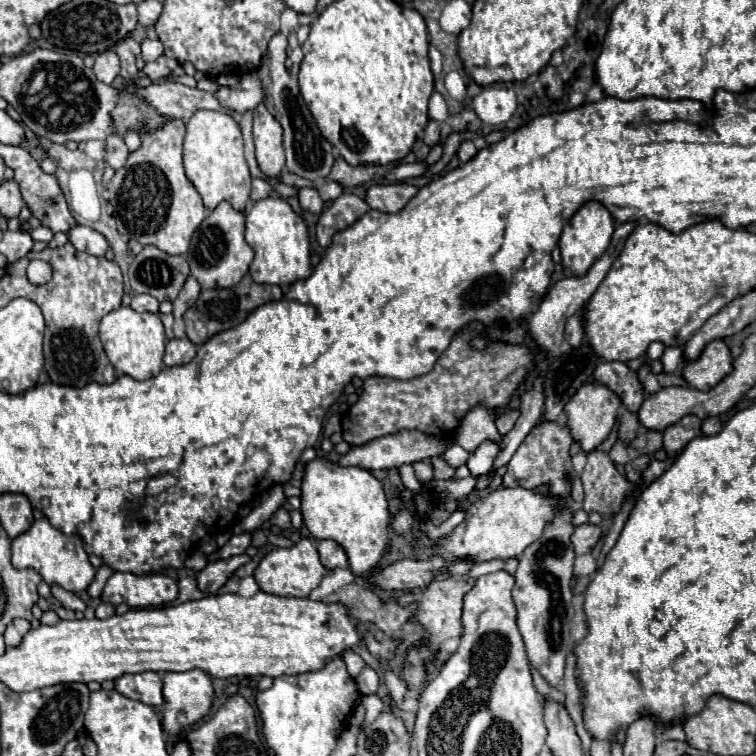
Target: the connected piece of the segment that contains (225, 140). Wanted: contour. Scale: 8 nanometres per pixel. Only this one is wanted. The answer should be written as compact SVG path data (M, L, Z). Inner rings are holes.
M220 110L194 112L186 124L184 168L188 180L196 186L208 210L214 210L222 200L226 200L234 210L244 210L250 196L250 170L244 158L240 124L230 114Z

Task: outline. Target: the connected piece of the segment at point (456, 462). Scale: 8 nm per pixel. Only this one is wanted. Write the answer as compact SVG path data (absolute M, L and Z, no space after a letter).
M454 444L450 450L446 450L446 452L442 454L442 458L444 458L448 464L452 464L454 468L458 468L458 466L466 464L466 460L468 460L468 452L466 452L462 446Z

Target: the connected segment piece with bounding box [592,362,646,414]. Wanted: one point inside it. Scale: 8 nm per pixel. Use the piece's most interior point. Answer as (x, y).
(617, 375)

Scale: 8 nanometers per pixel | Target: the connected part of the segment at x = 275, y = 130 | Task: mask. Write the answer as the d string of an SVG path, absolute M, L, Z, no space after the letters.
M258 104L258 108L254 108L254 146L260 170L268 178L278 178L284 170L282 126L266 110L264 104Z

